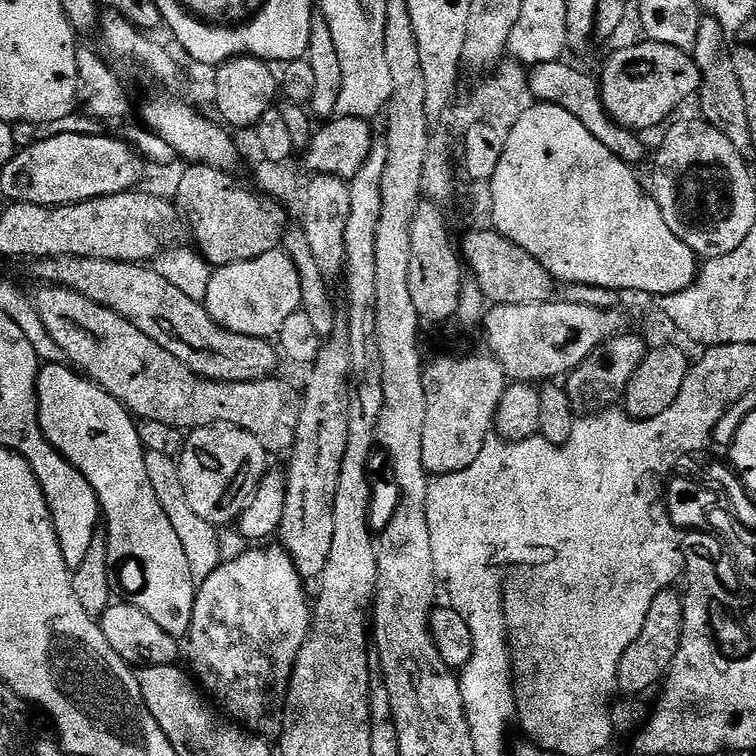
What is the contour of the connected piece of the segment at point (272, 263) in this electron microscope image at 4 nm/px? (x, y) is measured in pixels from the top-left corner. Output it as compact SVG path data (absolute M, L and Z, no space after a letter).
M261 251L250 261L238 261L217 267L210 278L210 290L202 301L204 309L226 330L246 334L250 338L279 337L282 325L290 314L301 311L300 275L287 252Z

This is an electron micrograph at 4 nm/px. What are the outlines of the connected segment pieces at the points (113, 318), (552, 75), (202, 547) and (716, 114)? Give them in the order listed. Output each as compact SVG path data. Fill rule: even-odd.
M44 286L34 296L34 303L50 338L58 342L63 359L71 367L79 370L89 380L106 390L118 402L122 402L133 417L141 421L149 420L152 424L161 424L164 428L209 428L215 424L229 424L235 428L246 430L262 442L264 449L270 454L287 453L294 443L294 400L292 404L292 388L284 380L269 378L254 382L218 382L207 380L191 372L170 350L162 350L154 338L146 338L138 326L134 326L126 318L119 316L114 310L86 298L69 288Z
M563 59L551 60L545 64L535 65L528 72L530 90L536 102L541 104L553 104L562 106L562 110L570 110L610 154L614 154L622 162L633 166L639 165L638 162L644 156L644 144L639 135L631 128L624 128L617 124L612 116L604 109L604 99L600 96L600 81L595 75L591 76L588 72L583 72L580 68L575 68L572 64L564 64Z
M145 451L146 474L150 474L150 486L154 486L154 494L158 494L158 502L162 502L162 510L166 510L166 518L170 518L170 523L174 526L174 531L178 533L178 538L182 542L182 551L186 553L186 558L190 561L190 574L194 574L197 582L210 578L214 570L222 562L220 556L220 536L217 525L206 522L190 510L190 502L186 502L186 490L182 486L180 477L180 466L175 459L172 460L164 452Z
M705 15L698 28L697 44L690 55L696 61L700 71L700 112L704 123L714 126L718 134L726 134L730 142L734 142L734 150L738 150L745 158L751 157L754 134L750 130L750 114L746 110L746 98L742 94L742 86L738 82L738 74L734 70L732 54L733 45L728 45L730 34L716 21L715 16Z

